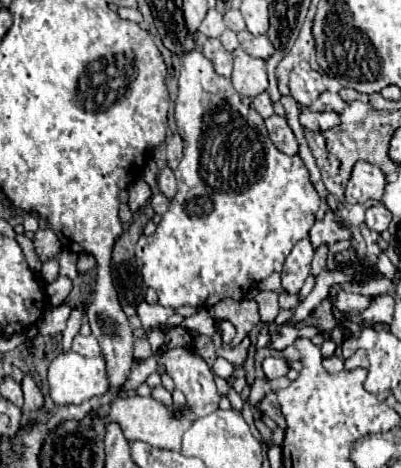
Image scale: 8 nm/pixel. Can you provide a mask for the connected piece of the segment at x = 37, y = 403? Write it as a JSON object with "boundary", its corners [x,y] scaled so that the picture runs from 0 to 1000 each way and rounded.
{"boundary":[[[60,801],[60,810],[55,810],[55,835],[60,835],[60,878],[85,878],[85,874],[100,874],[105,870],[105,861],[110,861],[110,853],[105,853],[105,840],[100,840],[100,831],[90,827],[90,818],[85,818],[85,810],[75,806],[75,801]]]}

